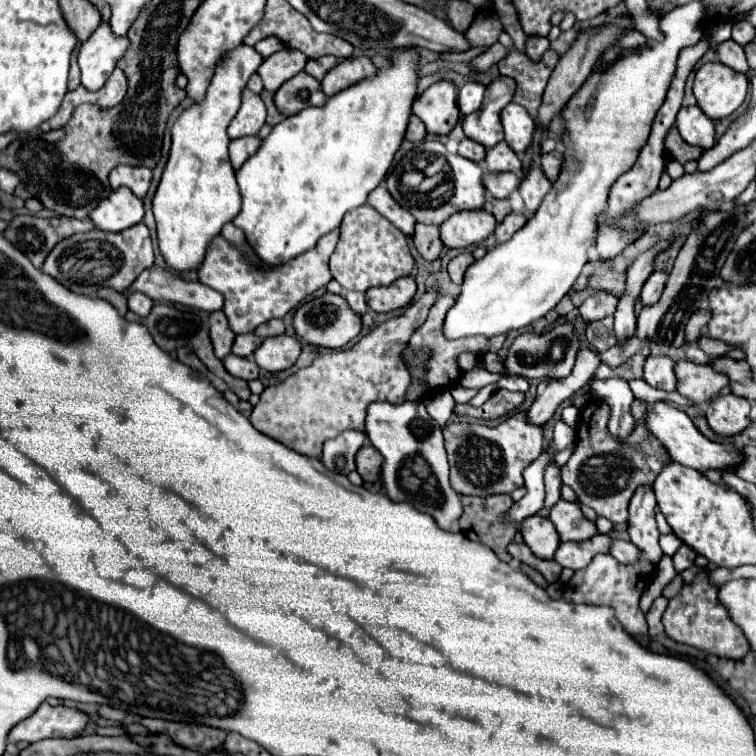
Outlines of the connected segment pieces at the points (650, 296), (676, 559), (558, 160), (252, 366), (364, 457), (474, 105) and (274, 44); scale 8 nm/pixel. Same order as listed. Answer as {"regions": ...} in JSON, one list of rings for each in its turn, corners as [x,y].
{"regions":[[[[655,271],[651,273],[651,277],[647,279],[647,283],[643,285],[643,291],[641,291],[641,301],[643,305],[655,305],[663,293],[663,287],[667,283],[667,273],[665,271]]],[[[681,545],[679,547],[679,551],[673,555],[673,563],[675,563],[675,569],[677,569],[677,573],[681,573],[694,565],[695,558],[697,553],[693,551],[687,545]]],[[[557,149],[557,151],[551,151],[551,153],[541,155],[539,163],[541,163],[541,169],[543,169],[543,173],[547,175],[547,179],[549,179],[549,181],[555,181],[557,175],[559,175],[559,171],[561,171],[563,155],[561,155],[561,151]]],[[[229,353],[229,355],[223,359],[223,365],[225,365],[225,369],[227,369],[231,375],[235,375],[235,377],[239,377],[239,379],[245,379],[245,381],[251,381],[251,379],[257,379],[257,377],[259,377],[259,367],[257,367],[257,363],[255,363],[253,359],[249,359],[249,357],[237,357],[237,355]]],[[[365,445],[357,453],[357,473],[363,477],[363,481],[377,481],[381,475],[383,457],[373,445]]],[[[465,83],[461,89],[459,89],[459,111],[463,115],[469,115],[473,111],[479,109],[481,101],[483,101],[483,93],[485,93],[485,87],[481,83]]],[[[267,37],[267,39],[263,39],[263,41],[259,41],[259,43],[255,45],[255,49],[261,53],[261,57],[269,57],[269,55],[281,51],[283,47],[285,47],[285,45],[283,45],[279,39],[275,39],[275,37]]]]}

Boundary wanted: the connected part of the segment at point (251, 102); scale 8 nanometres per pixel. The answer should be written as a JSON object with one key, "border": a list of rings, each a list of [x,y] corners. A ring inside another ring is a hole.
{"border":[[[245,89],[241,109],[229,123],[229,137],[239,139],[245,135],[257,135],[263,125],[265,125],[265,105],[257,93]]]}

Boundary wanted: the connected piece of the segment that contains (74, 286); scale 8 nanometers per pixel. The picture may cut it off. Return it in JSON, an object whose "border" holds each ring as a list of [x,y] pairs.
{"border":[[[139,223],[121,233],[109,233],[93,229],[89,233],[75,233],[59,241],[43,263],[43,273],[55,277],[61,285],[75,293],[95,295],[101,287],[113,287],[117,291],[127,291],[139,273],[153,265],[153,243],[145,223]]]}

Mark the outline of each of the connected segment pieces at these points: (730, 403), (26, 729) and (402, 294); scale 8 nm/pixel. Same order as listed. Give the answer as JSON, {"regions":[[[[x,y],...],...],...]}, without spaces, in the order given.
{"regions":[[[[717,395],[707,403],[707,423],[715,433],[735,435],[749,423],[749,401],[737,395]]],[[[43,703],[31,717],[19,722],[8,734],[9,743],[37,743],[41,739],[49,739],[49,737],[65,737],[65,739],[73,739],[77,737],[87,725],[87,715],[77,711],[77,709],[69,709],[65,705],[57,705],[51,707],[47,703]]],[[[401,277],[387,287],[373,287],[367,291],[367,305],[381,313],[405,307],[411,303],[415,295],[415,281],[413,277]]]]}

